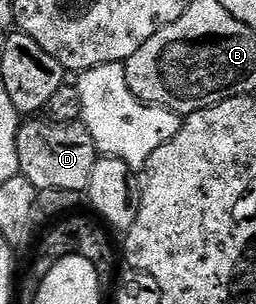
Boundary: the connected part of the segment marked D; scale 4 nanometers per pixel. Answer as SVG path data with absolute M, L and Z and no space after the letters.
M39 120L24 121L17 132L19 173L28 178L40 191L49 188L61 188L69 192L86 191L89 176L93 176L93 164L97 157L93 136L89 136L89 132L79 122L51 122L48 124L46 121L43 121L44 123L35 121Z

